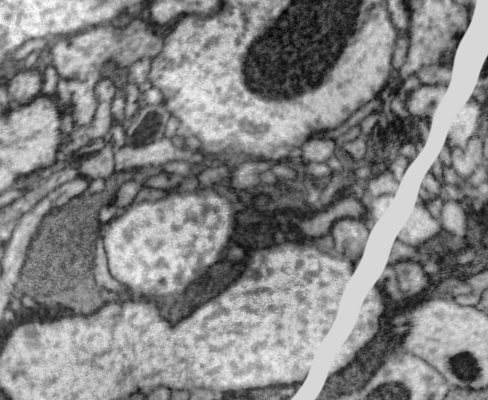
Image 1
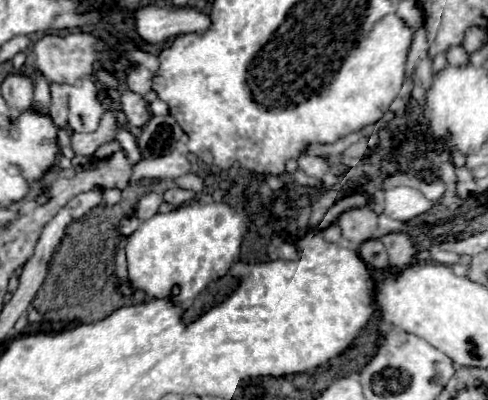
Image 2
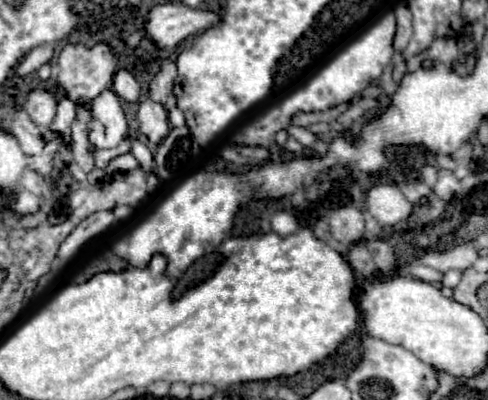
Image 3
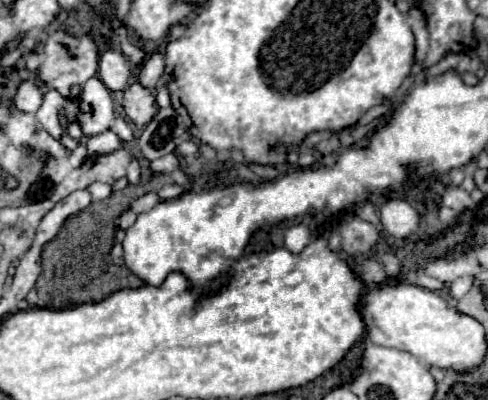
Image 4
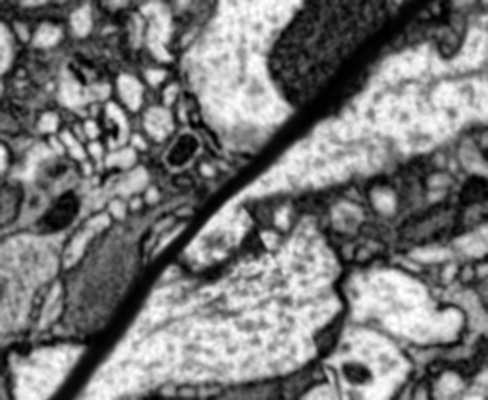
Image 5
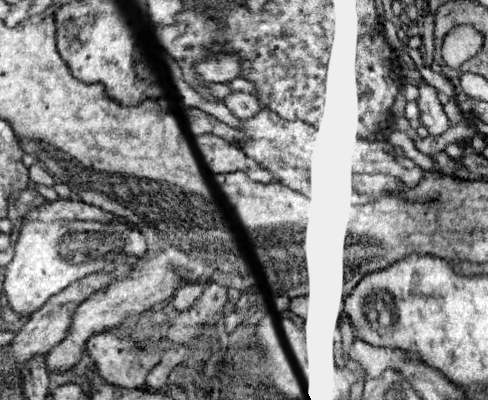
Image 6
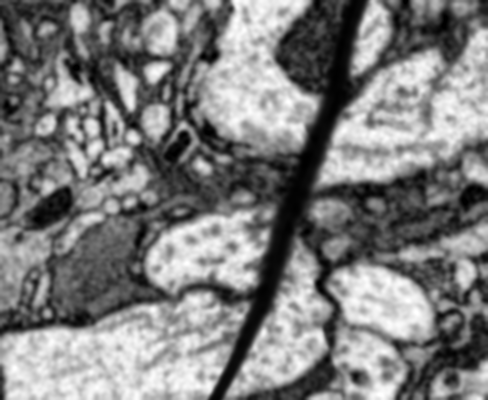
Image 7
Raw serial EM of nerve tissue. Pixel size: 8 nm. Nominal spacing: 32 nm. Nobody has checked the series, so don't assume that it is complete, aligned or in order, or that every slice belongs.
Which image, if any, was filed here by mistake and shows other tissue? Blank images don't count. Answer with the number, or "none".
6

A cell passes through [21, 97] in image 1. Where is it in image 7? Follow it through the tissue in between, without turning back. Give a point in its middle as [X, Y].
[46, 125]

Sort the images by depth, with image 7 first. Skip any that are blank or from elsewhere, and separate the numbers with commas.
7, 5, 4, 3, 2, 1

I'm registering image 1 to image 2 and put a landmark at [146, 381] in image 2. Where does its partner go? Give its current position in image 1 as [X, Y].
[138, 375]

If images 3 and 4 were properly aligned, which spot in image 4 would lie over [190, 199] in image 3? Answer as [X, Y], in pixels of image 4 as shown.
[207, 218]

